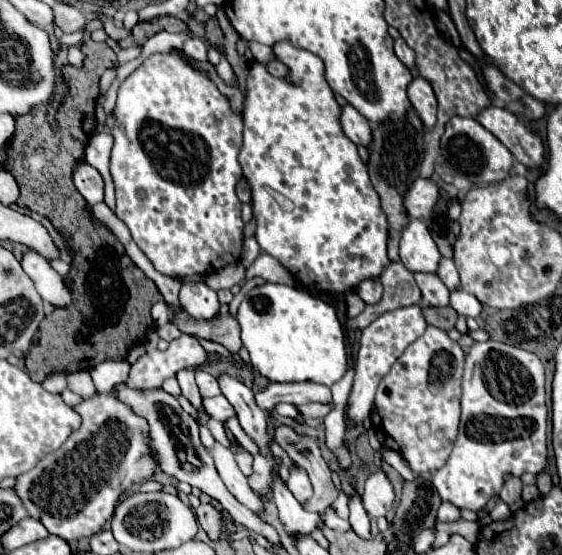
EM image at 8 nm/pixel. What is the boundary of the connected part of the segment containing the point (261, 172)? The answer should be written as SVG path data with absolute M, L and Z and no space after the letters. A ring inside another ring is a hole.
M277 41L273 47L273 55L275 59L279 59L287 69L289 73L281 79L273 77L267 73L265 65L261 65L259 61L253 61L249 65L249 71L247 71L247 91L245 91L245 101L243 101L243 121L245 121L245 129L243 129L243 147L241 147L241 153L239 153L239 163L241 163L241 169L243 169L243 177L247 179L247 183L251 185L251 191L253 191L253 213L255 213L255 221L257 221L257 233L255 233L255 239L259 243L259 247L273 255L275 259L281 261L281 265L295 277L297 283L301 283L303 287L307 289L317 289L317 291L327 291L327 293L337 293L337 295L347 295L347 293L353 293L357 291L359 283L365 281L365 279L377 279L383 269L391 263L389 257L387 257L387 237L389 237L389 223L387 223L387 217L381 209L381 199L369 179L369 173L367 173L367 167L363 165L363 161L359 159L359 153L357 153L357 145L343 133L341 129L341 107L335 99L335 93L331 91L327 79L325 79L325 65L323 61L313 55L311 51L305 51L305 49L299 49L299 47L293 47L291 43L287 41ZM275 193L281 193L283 197L291 199L293 201L293 209L291 211L283 211L281 205L277 203L275 199Z

